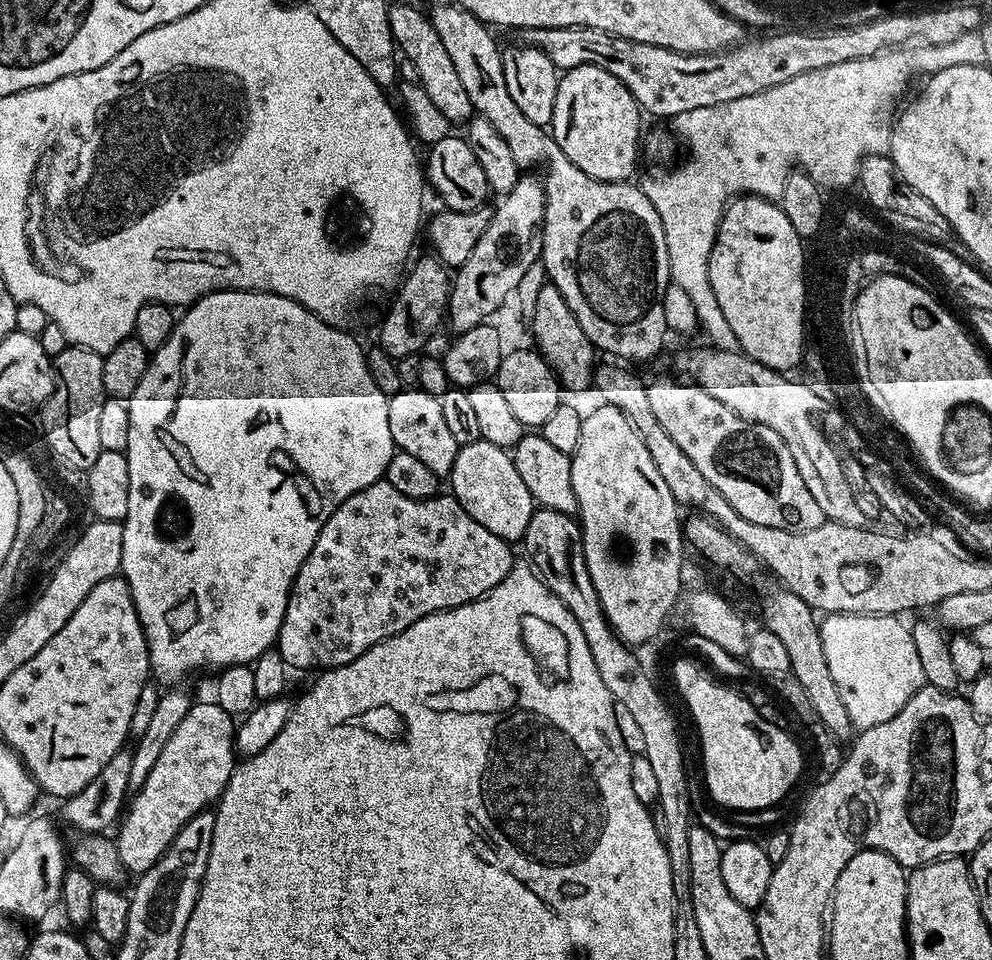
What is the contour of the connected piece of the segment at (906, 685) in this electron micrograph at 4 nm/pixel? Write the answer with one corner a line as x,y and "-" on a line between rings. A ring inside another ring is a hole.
834,612
825,615
819,621
822,650
826,650
826,663
830,665
830,674
838,686
838,694
842,694
842,702
845,704
847,712
850,713
850,722
853,729
863,730
870,726
878,726
878,722
886,722
890,718
894,718
894,714
898,714
898,710
902,710
902,706
906,706
906,702
910,702
912,695
918,689
925,687
922,665
918,662
918,653
914,650
914,638
912,637
909,625
907,623
904,625
900,620
903,619
897,618
895,615
859,616
857,612

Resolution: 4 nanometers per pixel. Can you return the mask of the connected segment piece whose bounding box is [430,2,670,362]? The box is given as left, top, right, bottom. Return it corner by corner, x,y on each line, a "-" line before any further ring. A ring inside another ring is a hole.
455,2
448,4
436,4
430,11
430,19
434,30
438,30
438,38
442,38
446,51
450,54
450,59
454,61
454,67
458,73
458,78
462,82
466,95
470,97
472,103
472,111
475,115
486,118
486,122
490,122
490,126
494,126
494,130
498,130
498,134
502,136
506,146
510,146
510,154
514,156
514,162
521,170
536,170
532,168
544,168
544,176
542,175
542,183
544,185
544,222
540,229
540,260
542,268
544,264
544,272
547,279
558,290
558,294
562,294
562,298
566,298
566,306
570,306
570,310
574,314
574,318
578,318
578,326
582,326
582,331
586,334
586,338
590,338
592,347
601,353
609,352
609,357
619,358
624,362
632,362
628,360
648,360
651,356
656,356
660,352
660,347
664,344
664,339
670,336
670,329
666,322
666,310
664,309
664,295
670,283
668,275
668,255
666,254
666,238
662,234
662,218
658,218
658,210
654,210
654,206
650,206
650,198
646,198
643,187
632,185
632,182
623,180
599,180
598,178
590,178
590,174
586,174
586,170
578,170
578,166
574,166
574,162
570,162
570,158
566,158
566,154
562,154
562,150
556,145
556,140
545,129
538,127
534,122
530,122
530,118
526,118
526,114
522,114
522,110
518,110
518,106
514,102
514,98
510,98
510,90
506,90
506,74
504,73
504,57
502,55
501,45
496,45
493,29
489,25
483,24
478,18
474,18
474,14
470,14
466,10
462,10

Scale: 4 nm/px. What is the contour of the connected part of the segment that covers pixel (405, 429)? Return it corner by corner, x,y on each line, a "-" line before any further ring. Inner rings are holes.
418,386
405,387
388,397
388,417
390,438
399,451
418,458
422,465
439,478
447,477
451,473
458,446
442,418
439,396
426,394

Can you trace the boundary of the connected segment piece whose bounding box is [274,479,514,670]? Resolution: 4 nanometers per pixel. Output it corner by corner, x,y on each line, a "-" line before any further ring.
383,479
358,490
358,494
350,494
350,498
346,498
346,502
342,502
342,506
338,506
334,510
334,514
330,514
330,518
322,526
310,554
306,554
306,562
302,562
296,575
296,581
292,583
292,592
288,596
286,614
282,618
280,632
276,635
275,651
282,654
289,669
316,668
315,670
327,670
346,666
350,662
354,662
354,658
366,654
366,650
378,646
378,642
402,634
402,630
414,626
414,622
418,622
435,612
445,612
451,608
462,606
466,602
474,602
478,598
482,598
487,592
494,590
494,586
498,586
498,582
502,582
502,578
506,578
506,574
510,574
514,563
513,545
509,541
498,538
498,534
490,534
490,530
486,530
486,526
482,526
482,522
474,522
474,518
470,518
470,514
466,514
466,510
456,501
455,496
442,495
435,494
428,499
415,500
402,494
388,480

